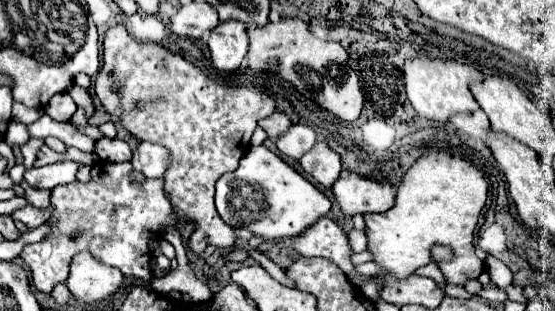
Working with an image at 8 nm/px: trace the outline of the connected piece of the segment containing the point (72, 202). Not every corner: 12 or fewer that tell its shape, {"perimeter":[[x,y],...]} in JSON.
{"perimeter":[[98,160],[50,194],[50,234],[24,246],[50,294],[90,252],[148,282],[150,240],[186,224],[162,180]]}

